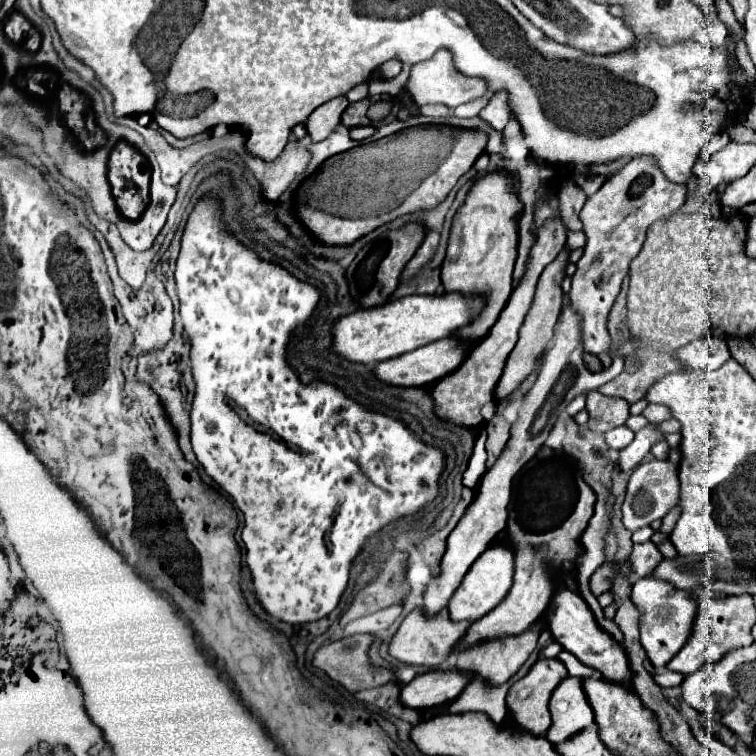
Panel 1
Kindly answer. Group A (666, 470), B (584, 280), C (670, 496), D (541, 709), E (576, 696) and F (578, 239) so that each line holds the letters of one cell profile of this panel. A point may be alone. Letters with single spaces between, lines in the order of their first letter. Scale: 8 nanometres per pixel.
A C
B
D
E
F

